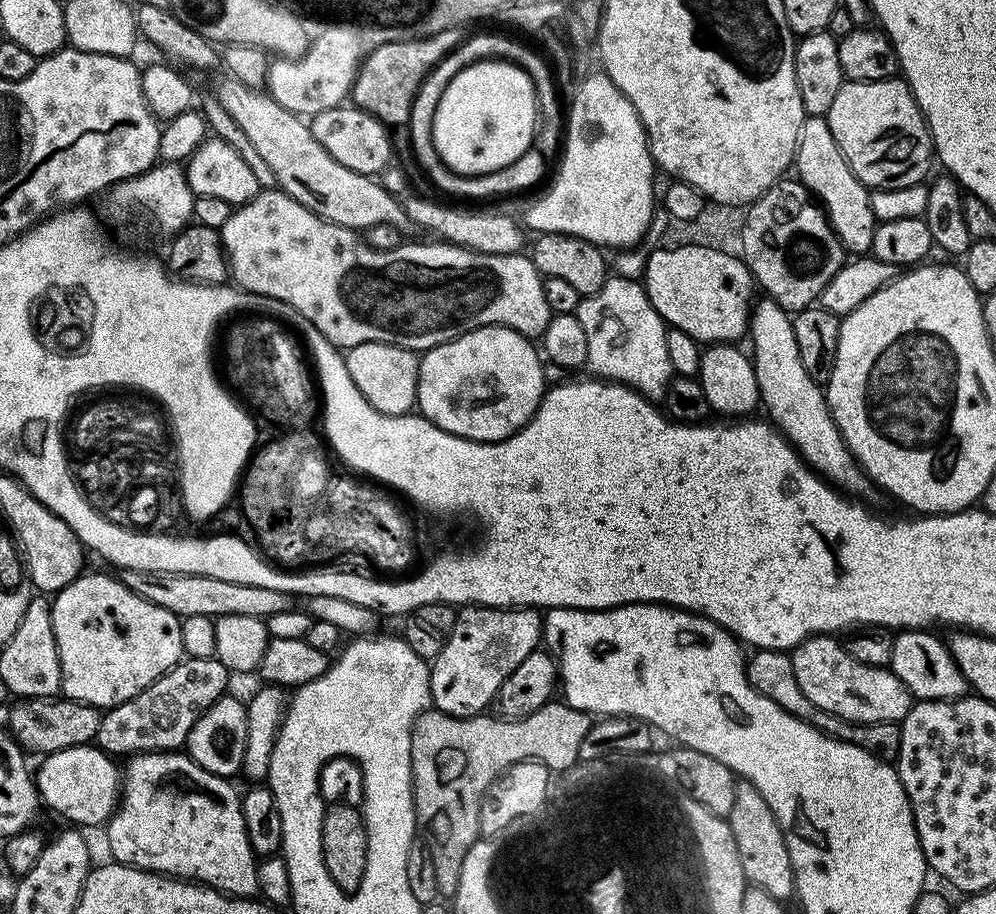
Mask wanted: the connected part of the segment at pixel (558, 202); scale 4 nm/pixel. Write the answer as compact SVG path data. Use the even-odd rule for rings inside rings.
M602 70L590 73L585 80L583 77L570 99L572 105L566 108L566 135L562 140L556 181L541 200L529 206L528 224L536 234L561 232L567 236L580 236L605 249L628 248L647 234L652 224L652 203L658 200L658 196L652 193L654 165L652 152L648 149L648 135L630 98L626 98L626 94L622 94Z

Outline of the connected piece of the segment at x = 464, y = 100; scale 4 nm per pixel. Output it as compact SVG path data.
M485 58L468 65L448 83L432 119L439 163L459 176L502 170L533 147L538 109L532 79L519 63Z

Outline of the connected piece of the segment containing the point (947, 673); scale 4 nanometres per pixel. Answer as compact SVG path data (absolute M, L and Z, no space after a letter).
M905 628L892 638L888 668L906 686L906 690L917 701L956 700L969 691L970 685L964 679L962 670L952 657L947 643L935 636L935 631L922 628Z

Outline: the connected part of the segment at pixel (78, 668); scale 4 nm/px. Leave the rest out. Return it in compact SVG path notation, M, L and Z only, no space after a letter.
M81 574L70 586L66 586L61 592L55 593L52 605L52 621L54 622L54 638L58 642L58 658L62 666L62 682L60 683L60 692L69 700L77 700L83 704L90 704L94 708L107 710L113 708L115 704L126 702L134 698L146 686L150 686L160 676L164 676L172 668L181 663L184 656L184 647L182 646L182 630L180 629L181 617L177 613L166 610L162 606L154 606L154 602L146 602L138 594L131 592L126 585L115 575L113 576L88 576Z

